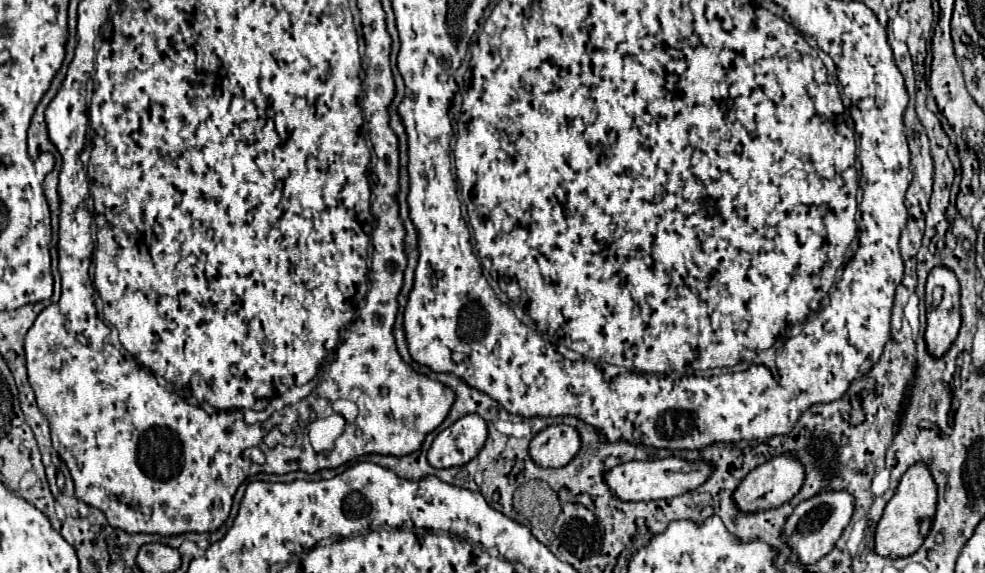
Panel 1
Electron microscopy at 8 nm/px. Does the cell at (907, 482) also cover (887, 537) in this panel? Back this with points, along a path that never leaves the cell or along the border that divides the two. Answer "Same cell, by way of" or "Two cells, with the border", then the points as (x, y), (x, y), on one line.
Same cell, by way of (908, 513)

